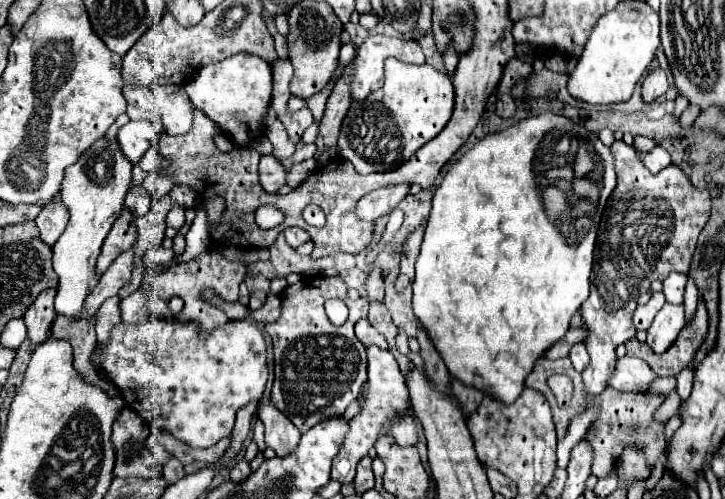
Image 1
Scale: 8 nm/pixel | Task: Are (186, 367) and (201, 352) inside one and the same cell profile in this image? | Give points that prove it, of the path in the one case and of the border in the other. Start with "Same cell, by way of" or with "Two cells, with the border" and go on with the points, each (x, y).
Same cell, by way of (199, 367)

